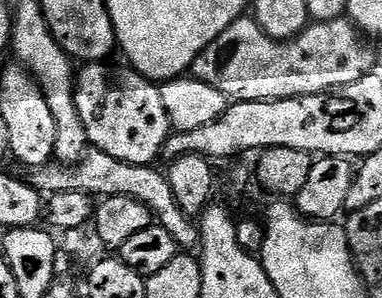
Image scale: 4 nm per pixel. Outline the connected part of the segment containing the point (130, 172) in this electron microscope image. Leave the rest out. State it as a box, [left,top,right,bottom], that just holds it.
[32,148,199,252]

